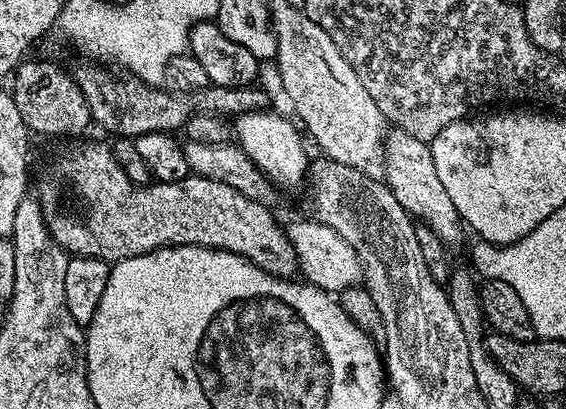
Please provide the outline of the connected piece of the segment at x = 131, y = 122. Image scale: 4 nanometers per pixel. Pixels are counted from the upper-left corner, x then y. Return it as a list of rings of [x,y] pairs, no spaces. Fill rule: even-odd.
[[[81,62],[72,70],[79,90],[86,97],[92,121],[114,136],[135,138],[152,131],[176,132],[196,115],[218,114],[220,117],[237,118],[242,114],[262,112],[267,109],[268,96],[258,86],[222,88],[211,85],[199,92],[170,93],[161,87],[146,85],[131,76],[108,76],[107,69],[93,62]]]

